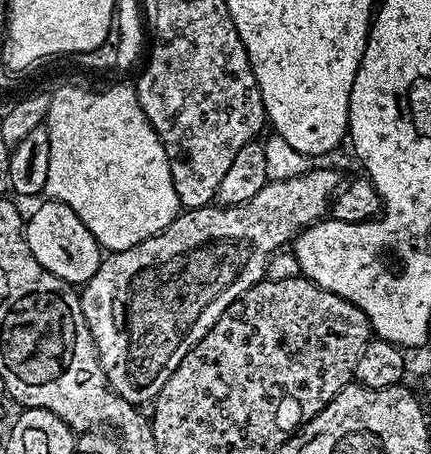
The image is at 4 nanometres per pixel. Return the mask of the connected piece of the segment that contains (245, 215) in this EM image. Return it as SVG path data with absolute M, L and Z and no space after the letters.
M311 168L306 174L298 175L295 178L270 180L267 181L264 188L260 188L260 192L256 192L256 196L252 196L252 200L248 200L244 204L236 204L235 206L211 204L201 206L195 210L183 209L174 222L168 224L168 228L164 228L160 234L153 234L148 240L144 240L127 250L116 250L107 253L103 257L98 271L92 275L89 282L81 287L80 297L82 300L82 314L90 325L90 335L94 338L94 346L98 350L98 358L102 362L102 370L106 373L106 380L109 382L111 390L115 394L119 394L124 400L135 404L143 404L142 402L146 402L146 404L153 403L154 399L158 397L160 388L164 388L168 376L172 376L172 372L176 372L180 360L184 360L184 356L188 356L188 352L192 352L194 345L210 331L212 324L216 324L216 320L220 320L222 313L239 296L244 292L248 292L248 288L252 288L257 282L261 282L266 278L268 256L281 251L285 247L282 246L285 242L286 245L293 243L294 239L302 231L327 217L331 201L339 185L340 179L338 179L336 171L317 170L317 168Z

